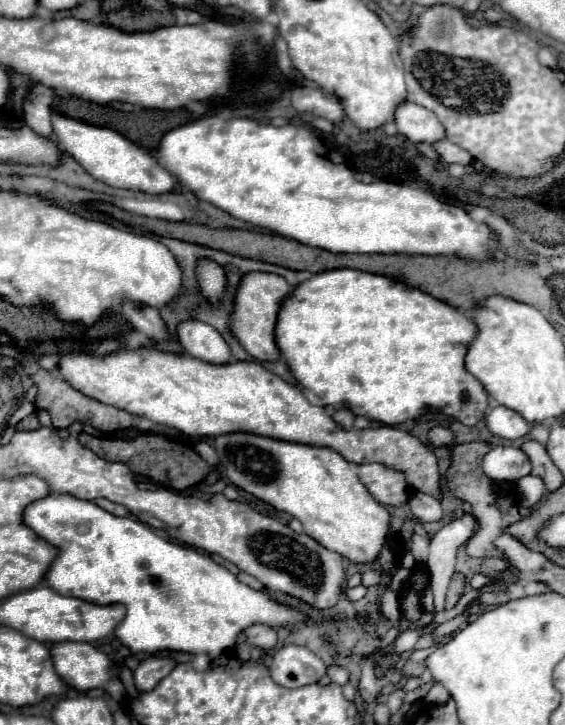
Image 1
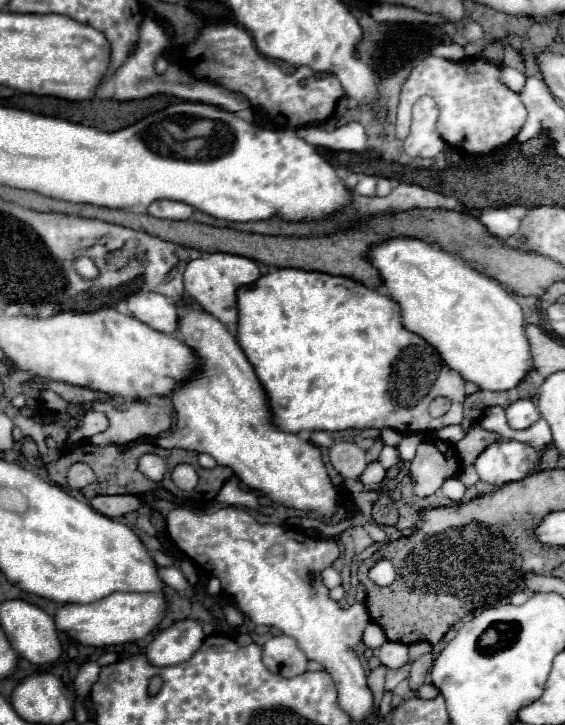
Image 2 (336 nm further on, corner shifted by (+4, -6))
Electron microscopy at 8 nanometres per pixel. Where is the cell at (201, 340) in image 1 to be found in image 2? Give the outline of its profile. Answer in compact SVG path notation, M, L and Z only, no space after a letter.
M135 292L125 298L127 310L147 326L173 334L177 330L177 306L171 298L155 292Z

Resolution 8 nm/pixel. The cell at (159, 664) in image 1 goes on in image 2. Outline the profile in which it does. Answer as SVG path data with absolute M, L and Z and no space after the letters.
M181 620L161 630L147 646L147 658L155 666L173 666L189 660L203 644L203 628L197 620Z

